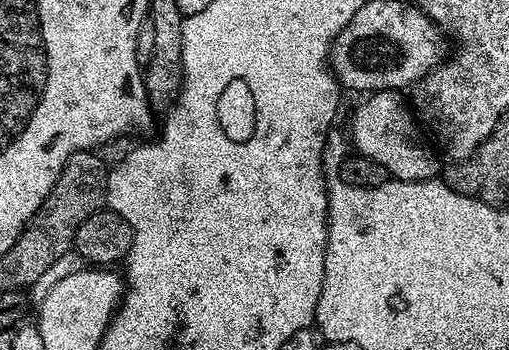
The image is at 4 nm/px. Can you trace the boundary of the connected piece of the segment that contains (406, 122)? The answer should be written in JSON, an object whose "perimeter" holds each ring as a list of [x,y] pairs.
{"perimeter":[[[373,91],[361,98],[364,100],[352,115],[352,143],[356,146],[353,148],[370,157],[370,161],[378,161],[378,165],[384,166],[393,179],[411,183],[435,180],[437,152],[432,152],[428,148],[429,140],[420,136],[417,116],[409,100],[402,96],[400,91]]]}

